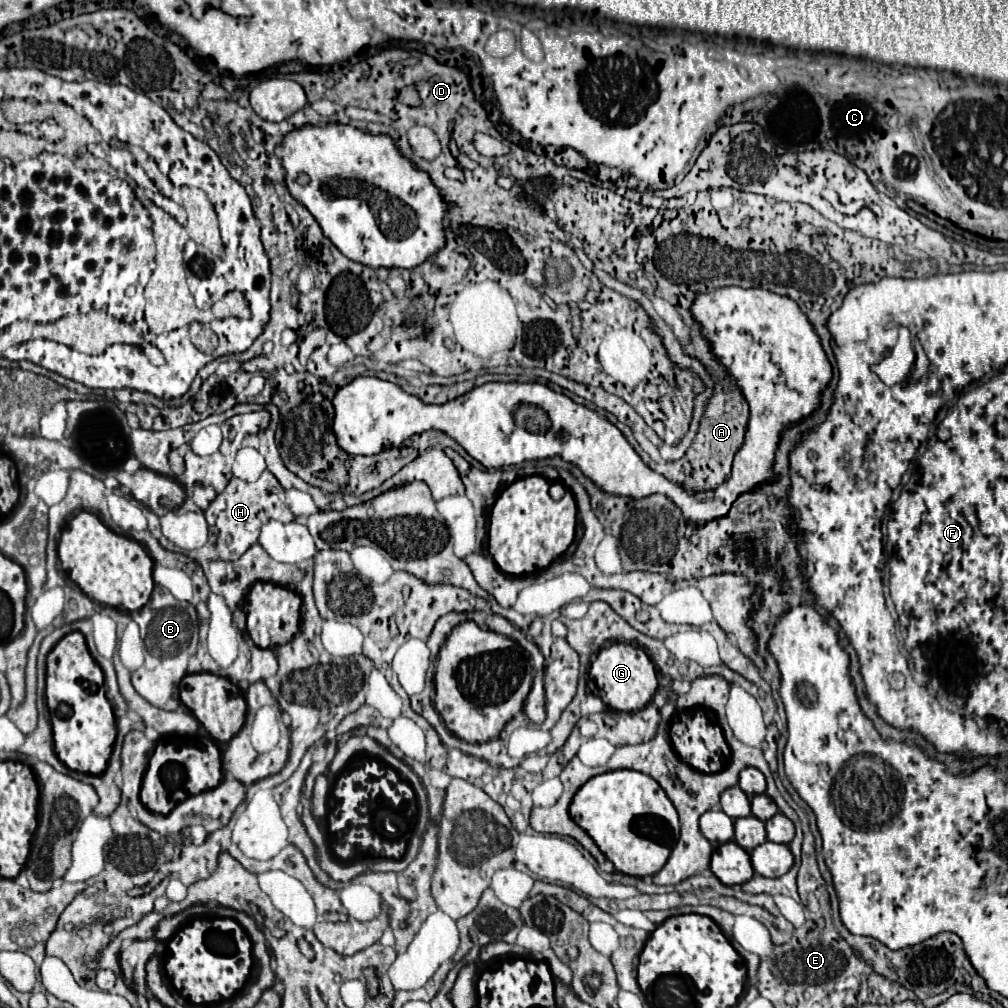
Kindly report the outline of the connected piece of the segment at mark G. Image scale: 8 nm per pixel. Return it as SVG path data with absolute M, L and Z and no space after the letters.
M610 644L602 648L596 656L596 660L590 666L590 682L588 682L592 694L602 698L602 702L612 708L612 710L622 710L622 712L634 712L644 708L658 690L658 676L656 676L656 666L648 658L646 650L640 646L632 644Z

